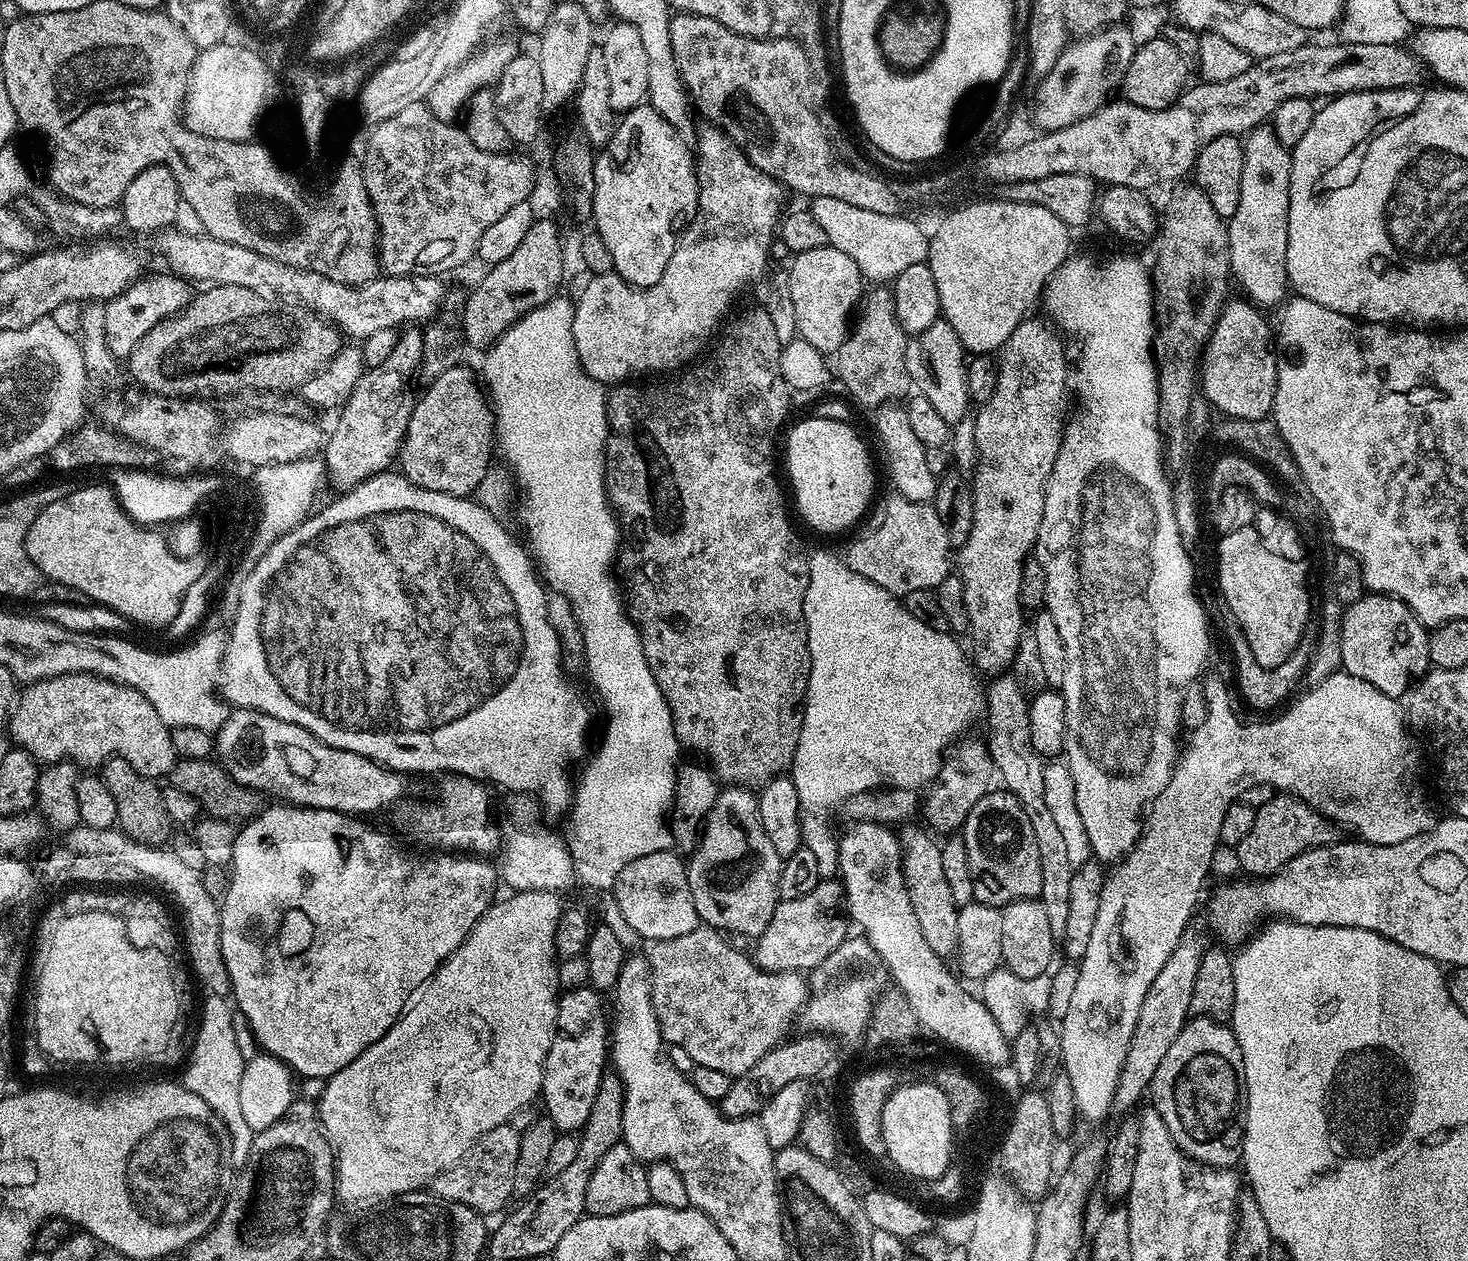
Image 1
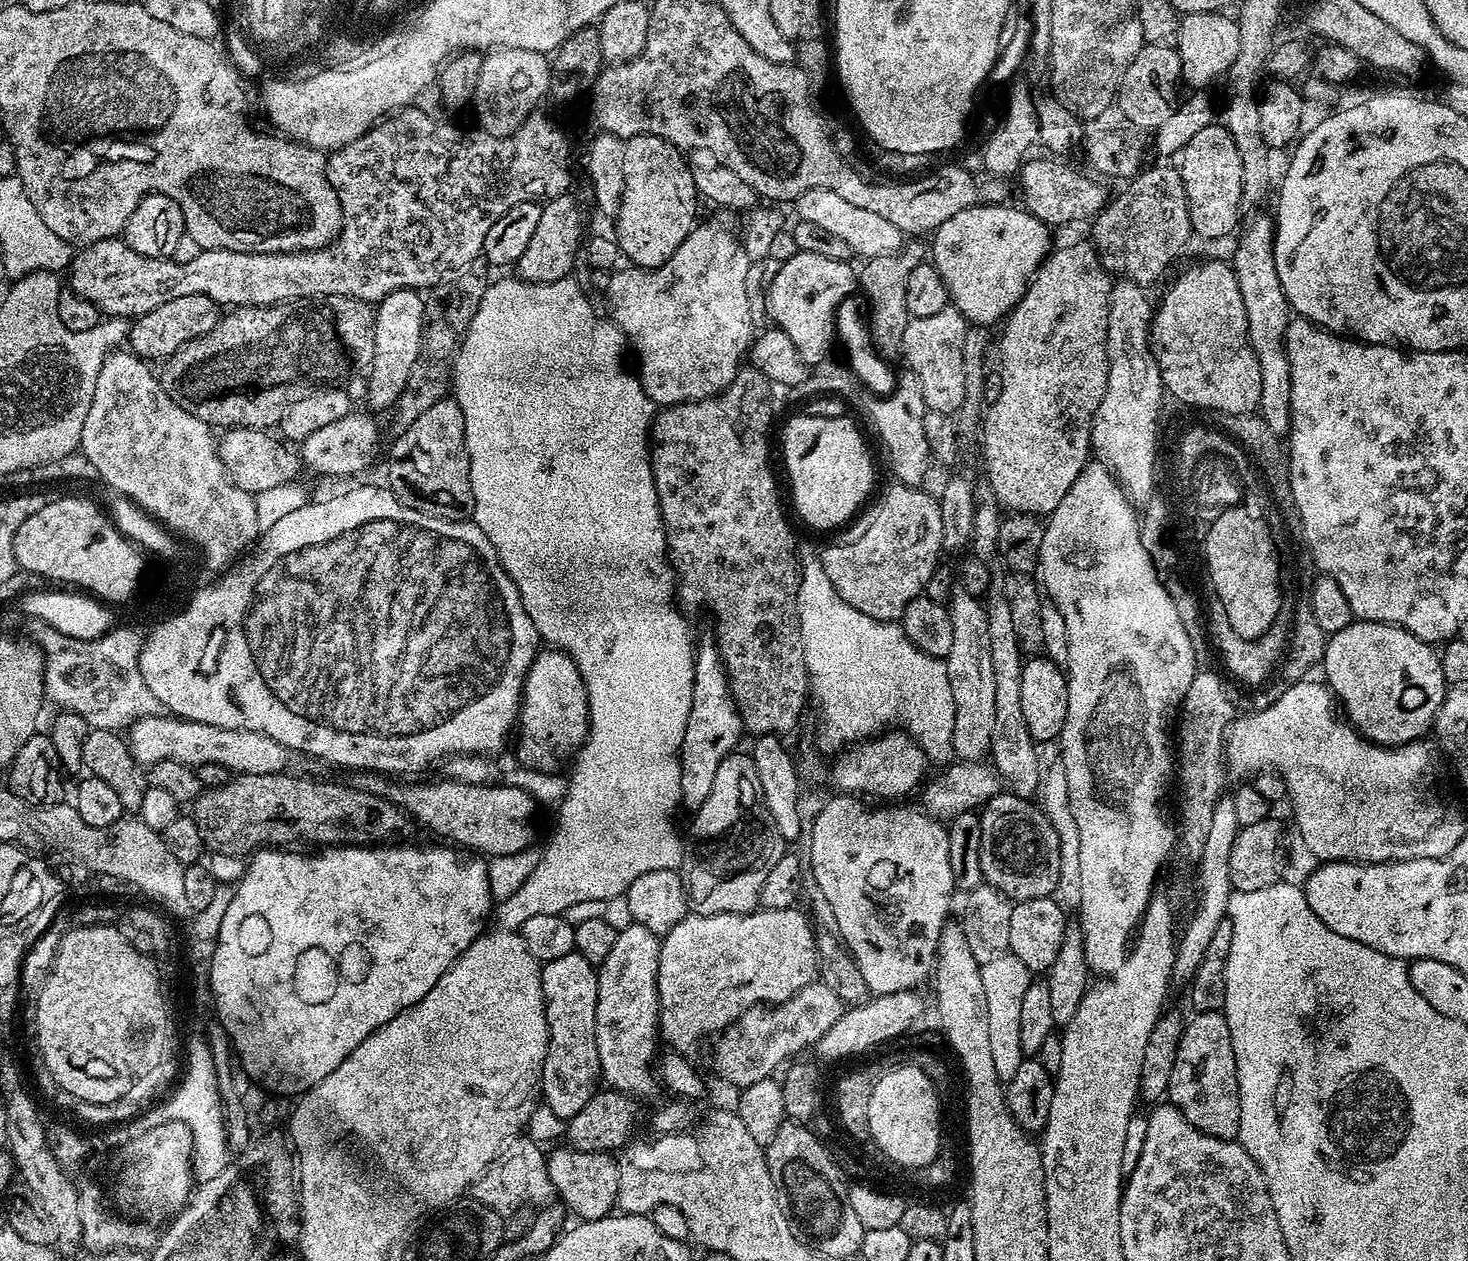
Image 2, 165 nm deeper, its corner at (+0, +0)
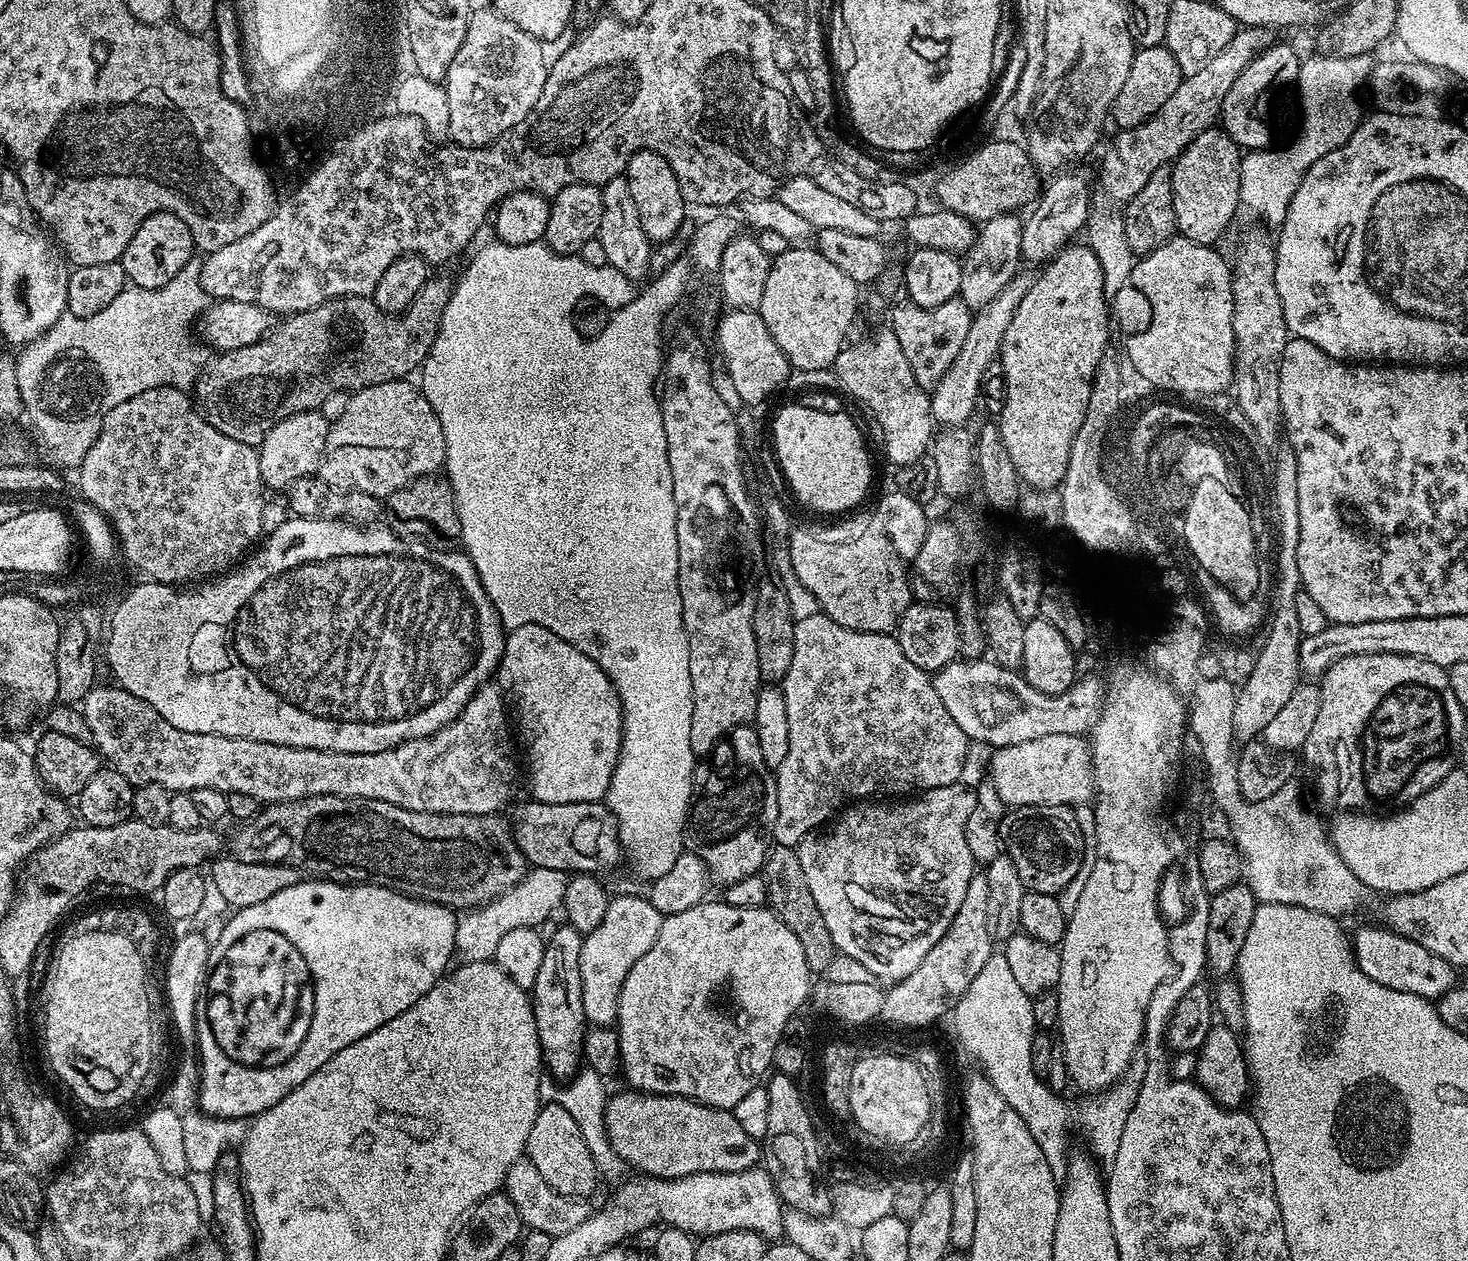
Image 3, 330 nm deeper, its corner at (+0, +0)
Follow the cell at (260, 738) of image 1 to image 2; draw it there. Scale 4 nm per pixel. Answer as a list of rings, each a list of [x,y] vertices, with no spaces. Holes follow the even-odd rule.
[[[368,774],[365,777],[362,784],[369,792],[386,793],[387,799],[397,804],[409,817],[414,816],[438,835],[445,836],[448,839],[445,841],[461,849],[493,858],[520,852],[532,844],[532,827],[536,824],[538,804],[520,788],[512,788],[503,782],[467,784],[451,778],[432,780],[429,784],[392,784],[388,788],[384,781],[387,779],[379,775]]]

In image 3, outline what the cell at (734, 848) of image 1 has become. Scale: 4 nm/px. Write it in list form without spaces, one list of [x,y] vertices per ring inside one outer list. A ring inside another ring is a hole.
[[[741,726],[739,728],[731,728],[728,735],[722,737],[717,743],[715,748],[712,749],[710,755],[707,757],[704,769],[697,771],[694,776],[694,795],[690,805],[690,811],[692,811],[692,817],[688,820],[688,840],[691,851],[700,856],[701,862],[707,869],[707,874],[713,881],[716,880],[720,883],[720,886],[727,886],[734,884],[746,878],[747,876],[755,876],[763,869],[764,861],[768,859],[768,853],[770,851],[770,833],[774,822],[778,818],[780,811],[778,810],[778,798],[776,797],[776,777],[773,769],[769,768],[768,764],[765,763],[762,758],[762,746],[758,746],[758,734],[756,733],[755,727],[752,726]]]

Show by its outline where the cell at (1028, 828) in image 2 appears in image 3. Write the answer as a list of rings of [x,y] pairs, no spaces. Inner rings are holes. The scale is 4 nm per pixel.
[[[1027,804],[1005,811],[1000,820],[1002,848],[1014,862],[1027,891],[1054,896],[1081,875],[1080,824],[1072,812],[1062,804]]]

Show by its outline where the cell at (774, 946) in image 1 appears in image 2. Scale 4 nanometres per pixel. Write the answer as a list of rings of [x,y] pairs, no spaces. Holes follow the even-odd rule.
[[[794,907],[786,910],[766,908],[747,914],[687,914],[662,936],[658,962],[659,1035],[663,1043],[664,1040],[668,1043],[669,1049],[692,1054],[707,1036],[715,1037],[729,1028],[747,1008],[755,1008],[765,1002],[774,1005],[788,1000],[817,979],[817,933],[812,932],[811,922],[800,911],[799,907]]]

